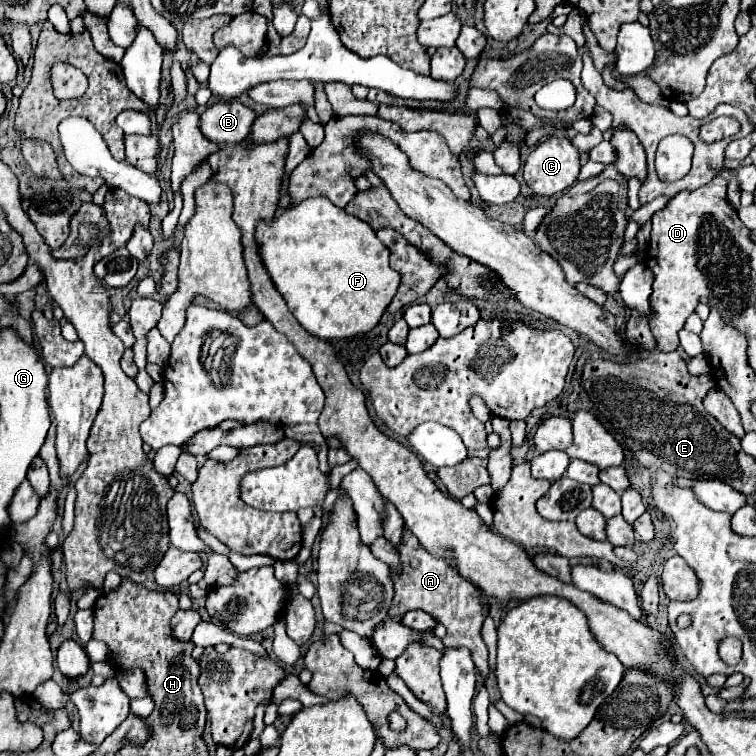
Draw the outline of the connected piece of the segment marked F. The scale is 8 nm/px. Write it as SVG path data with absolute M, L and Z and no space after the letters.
M326 197L306 199L286 209L270 223L258 221L254 241L264 269L278 293L284 297L288 309L294 313L298 323L318 339L344 339L370 331L380 321L400 285L400 275L388 265L388 247L376 237L374 229L348 215L344 209L338 209Z

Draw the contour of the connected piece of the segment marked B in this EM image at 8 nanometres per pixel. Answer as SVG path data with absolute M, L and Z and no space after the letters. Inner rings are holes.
M218 101L200 115L200 129L212 143L240 143L250 135L256 113L236 101Z

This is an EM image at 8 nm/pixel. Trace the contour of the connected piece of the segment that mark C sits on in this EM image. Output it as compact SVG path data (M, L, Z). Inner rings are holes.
M548 137L536 145L524 163L524 181L536 195L556 195L574 185L580 173L580 153L568 137Z

